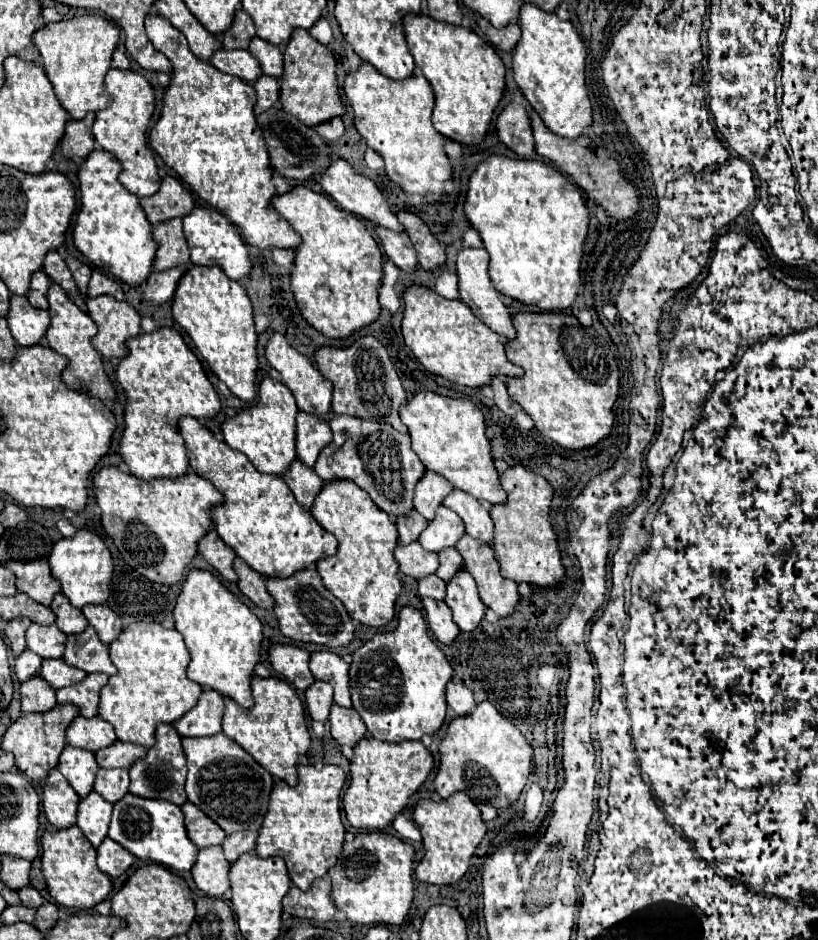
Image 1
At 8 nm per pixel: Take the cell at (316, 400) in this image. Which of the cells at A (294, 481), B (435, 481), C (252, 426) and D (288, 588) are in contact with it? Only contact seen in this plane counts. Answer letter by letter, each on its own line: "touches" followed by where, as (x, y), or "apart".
A: apart
B: apart
C: touches (291, 393)
D: apart

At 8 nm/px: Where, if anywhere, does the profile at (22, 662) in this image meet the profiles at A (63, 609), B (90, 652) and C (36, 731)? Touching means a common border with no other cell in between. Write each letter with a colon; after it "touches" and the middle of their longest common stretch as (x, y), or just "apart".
A: apart
B: apart
C: apart

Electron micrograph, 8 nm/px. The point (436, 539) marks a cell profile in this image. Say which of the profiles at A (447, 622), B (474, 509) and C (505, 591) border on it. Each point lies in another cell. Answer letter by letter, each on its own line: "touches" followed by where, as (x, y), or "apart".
A: apart
B: touches (457, 514)
C: touches (459, 539)

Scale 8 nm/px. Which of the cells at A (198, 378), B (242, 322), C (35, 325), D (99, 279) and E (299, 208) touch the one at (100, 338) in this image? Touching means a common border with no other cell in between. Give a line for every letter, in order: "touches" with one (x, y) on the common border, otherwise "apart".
A: touches (125, 345)
B: apart
C: apart
D: touches (108, 295)
E: apart

